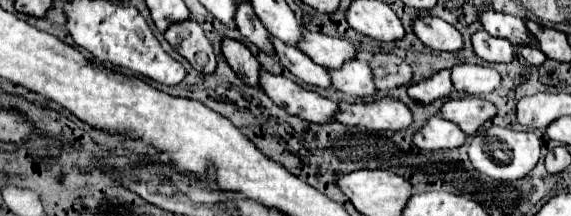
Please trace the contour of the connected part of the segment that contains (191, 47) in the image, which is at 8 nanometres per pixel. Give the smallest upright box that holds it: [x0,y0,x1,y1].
[165,20,217,74]

